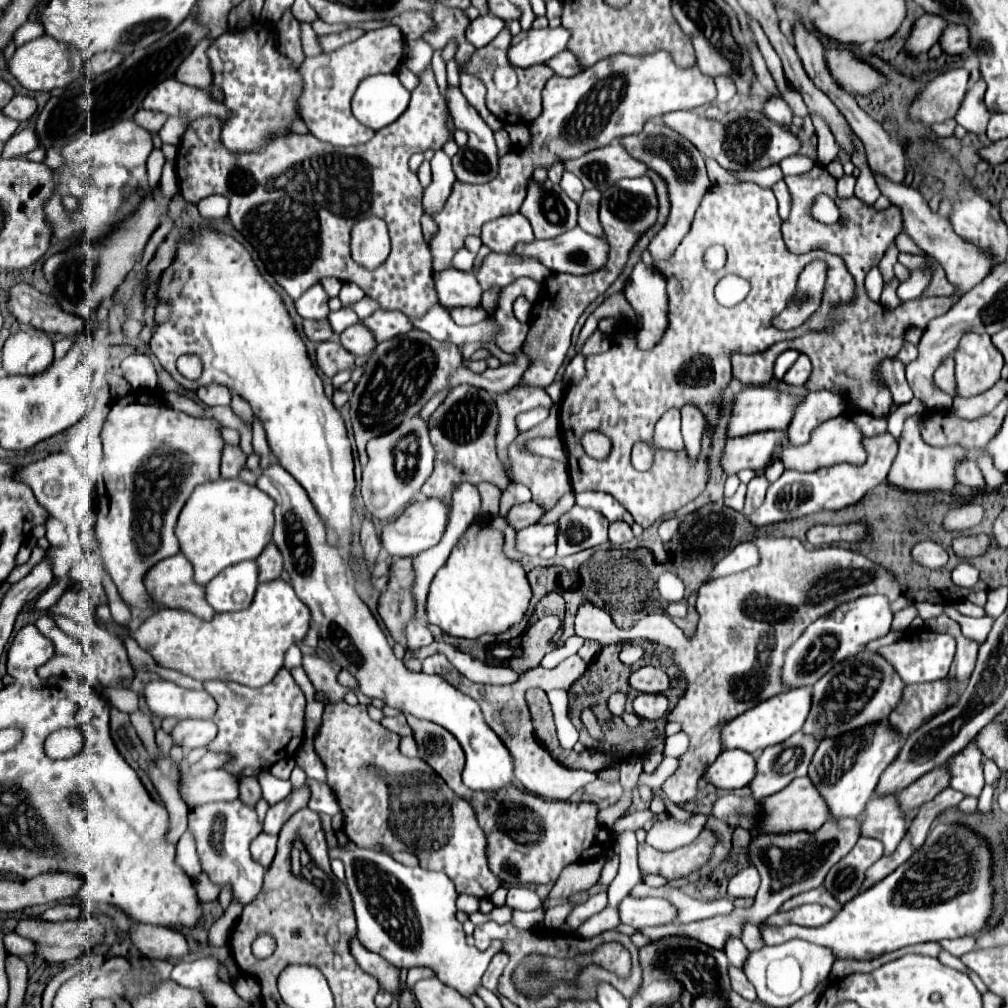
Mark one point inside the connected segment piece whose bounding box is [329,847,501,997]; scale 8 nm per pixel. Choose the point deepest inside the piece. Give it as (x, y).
(405, 914)

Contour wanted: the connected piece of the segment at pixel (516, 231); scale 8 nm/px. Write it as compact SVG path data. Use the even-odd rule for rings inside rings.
M521 213L493 219L481 229L483 245L495 253L509 253L517 243L531 243L533 239L531 225Z

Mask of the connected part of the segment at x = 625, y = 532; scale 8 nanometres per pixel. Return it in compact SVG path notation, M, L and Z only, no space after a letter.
M615 521L615 523L609 525L609 541L613 545L623 545L623 543L627 543L631 539L633 539L633 531L631 531L631 527L627 523Z

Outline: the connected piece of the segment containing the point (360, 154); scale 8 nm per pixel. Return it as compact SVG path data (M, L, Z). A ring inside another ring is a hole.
M431 65L421 73L417 75L419 77L419 85L413 89L411 93L411 103L407 107L407 111L401 115L401 119L397 119L397 123L391 123L389 127L383 127L381 131L375 133L375 137L365 143L365 145L355 145L355 147L333 147L325 141L319 141L317 137L313 137L311 133L309 135L297 135L297 133L289 133L289 135L273 135L273 139L269 139L269 143L265 143L265 147L261 147L261 151L249 151L249 155L245 153L239 153L239 151L225 151L225 147L221 147L221 119L217 117L211 117L211 115L205 115L201 119L195 119L193 123L189 123L185 135L181 137L181 143L179 143L179 151L177 151L177 175L179 175L179 189L181 189L181 195L185 197L185 201L189 203L199 203L201 199L205 199L207 195L225 195L229 199L229 217L231 217L231 223L235 225L235 229L239 229L247 239L249 243L259 251L261 255L261 261L265 263L267 271L275 277L275 281L291 295L293 301L297 301L301 297L301 293L305 293L313 283L317 283L319 279L323 277L337 277L342 282L357 283L369 297L377 299L381 303L383 309L397 309L397 311L403 311L405 315L409 317L421 317L425 315L425 311L429 311L429 307L433 307L433 303L439 303L437 299L437 293L433 291L433 265L431 265L431 253L429 253L429 245L425 243L423 239L423 233L421 233L421 225L419 225L419 219L423 215L423 207L421 207L421 197L423 197L423 187L417 179L417 175L409 169L409 155L413 153L424 153L428 149L440 150L443 145L449 141L451 133L447 129L447 103L443 99L443 95L439 93L439 87L437 87L437 81L435 81L435 75L433 75L433 69ZM371 215L377 215L381 217L387 227L389 227L389 235L391 235L391 253L387 257L387 261L377 267L377 269L367 270L362 266L359 266L356 262L353 262L350 252L350 232L351 227L365 219L365 217L371 217Z

